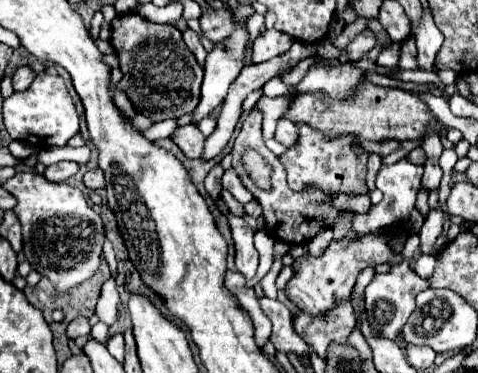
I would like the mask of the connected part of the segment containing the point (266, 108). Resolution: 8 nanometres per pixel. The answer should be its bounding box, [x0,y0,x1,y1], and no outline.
[255,95,289,139]

